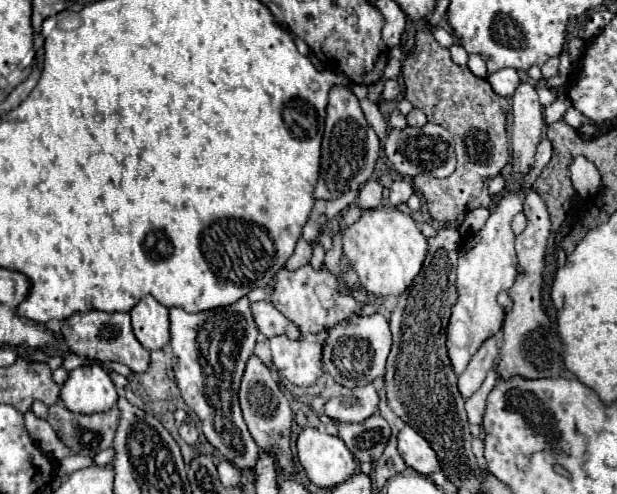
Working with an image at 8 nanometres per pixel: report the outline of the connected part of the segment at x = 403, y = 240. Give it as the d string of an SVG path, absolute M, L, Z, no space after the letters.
M394 206L364 210L360 220L344 232L344 256L358 274L360 284L374 296L400 296L418 276L428 252L428 240L410 214Z

